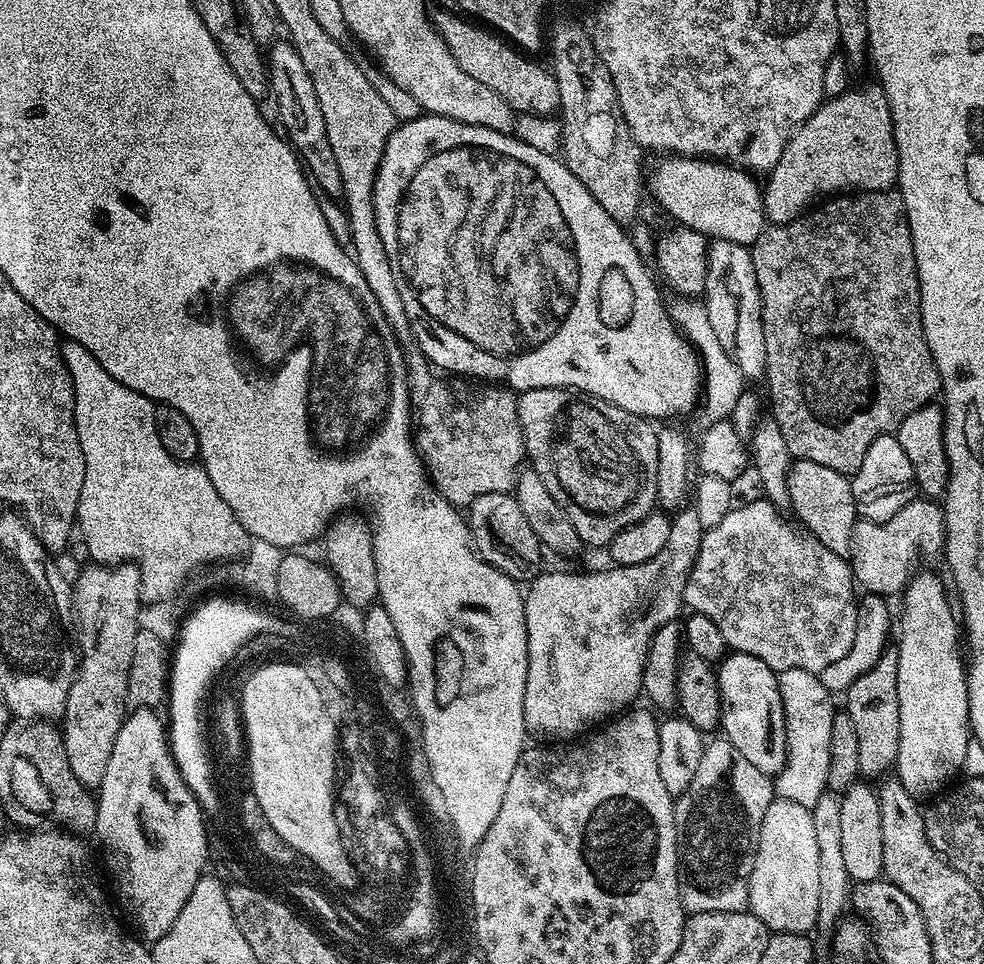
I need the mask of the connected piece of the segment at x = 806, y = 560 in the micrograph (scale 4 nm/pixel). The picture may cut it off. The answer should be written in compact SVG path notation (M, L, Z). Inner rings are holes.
M757 498L749 504L737 503L718 526L707 529L686 582L684 602L692 612L706 614L718 626L731 651L754 654L777 673L797 668L819 674L852 648L859 605L855 576L845 557L827 550L791 519L784 520L784 515L775 504Z

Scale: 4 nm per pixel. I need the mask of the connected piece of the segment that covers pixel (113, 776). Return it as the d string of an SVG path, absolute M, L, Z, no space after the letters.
M137 708L129 711L122 730L118 730L118 738L114 738L114 754L110 754L110 763L106 766L106 778L102 778L98 789L96 831L94 833L95 839L100 839L100 844L104 847L104 856L108 859L109 870L116 875L116 892L120 895L121 902L132 911L132 916L136 919L137 926L140 927L141 933L139 932L139 935L148 942L161 940L170 930L170 926L174 926L174 922L178 918L182 906L186 906L186 902L190 898L194 886L199 882L202 873L205 871L204 859L208 860L210 856L210 832L208 828L207 830L204 829L205 813L202 811L199 801L196 800L195 795L191 792L190 786L183 780L183 776L175 764L165 721L163 719L160 721L156 715L157 713L151 708Z

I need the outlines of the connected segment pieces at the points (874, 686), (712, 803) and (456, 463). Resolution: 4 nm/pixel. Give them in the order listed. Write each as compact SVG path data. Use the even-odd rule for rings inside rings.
M885 650L878 662L846 691L848 708L846 714L854 722L858 737L858 766L861 777L880 776L893 771L898 758L900 741L900 719L898 718L898 655L895 651Z
M717 738L705 747L690 786L674 800L680 849L680 901L685 913L743 912L748 908L748 879L756 861L758 834L773 799L773 781L738 754L730 741Z
M440 378L418 400L418 423L414 439L425 469L436 489L449 504L467 506L482 494L512 492L516 487L516 475L526 460L522 426L516 409L517 393L496 382L473 382L468 378Z

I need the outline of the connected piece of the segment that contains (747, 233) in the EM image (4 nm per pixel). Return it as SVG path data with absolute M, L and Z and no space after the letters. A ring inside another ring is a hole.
M665 155L656 172L649 171L646 188L673 216L677 225L692 228L707 238L751 246L766 227L762 184L753 173L729 164L694 156Z

